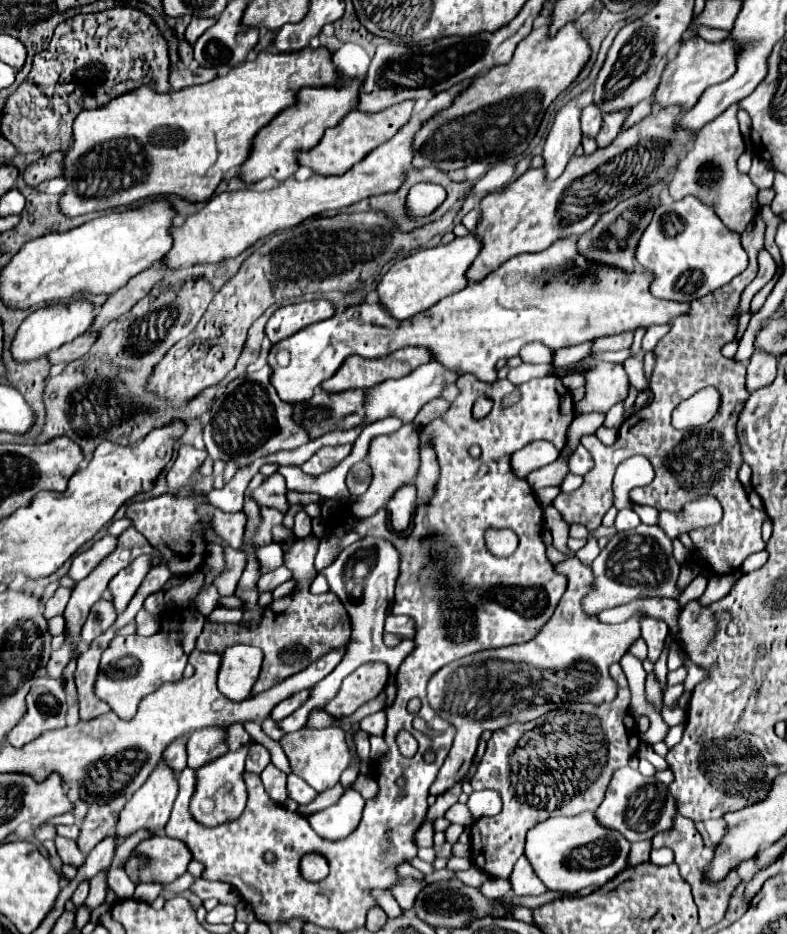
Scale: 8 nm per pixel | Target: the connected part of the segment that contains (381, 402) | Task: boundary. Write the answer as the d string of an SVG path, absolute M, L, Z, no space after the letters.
M430 361L426 365L420 365L416 371L412 371L410 375L402 377L402 379L388 379L388 381L382 381L380 385L374 385L372 389L364 389L366 393L366 401L364 401L364 411L366 411L366 417L364 417L364 423L348 431L340 431L336 435L336 443L338 445L346 445L346 443L354 443L356 437L358 437L364 428L364 425L372 423L372 421L378 421L378 419L384 419L384 417L398 417L402 423L412 423L414 417L418 415L418 411L422 409L424 403L428 403L430 399L436 399L440 397L442 389L448 385L448 383L454 383L456 381L456 373L440 367L440 363L436 361Z

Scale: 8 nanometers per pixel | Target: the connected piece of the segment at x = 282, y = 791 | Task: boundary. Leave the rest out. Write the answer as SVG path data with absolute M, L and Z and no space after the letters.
M272 763L262 771L262 783L264 789L268 791L268 795L276 801L276 803L284 803L288 799L288 787L286 787L286 775L276 769Z

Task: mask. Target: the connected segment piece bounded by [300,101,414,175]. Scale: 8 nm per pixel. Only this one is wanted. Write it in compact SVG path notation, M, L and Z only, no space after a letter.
M404 101L404 103L384 109L380 113L360 113L358 109L348 113L348 117L344 117L344 121L340 121L340 125L326 129L324 137L320 139L320 145L314 145L312 149L308 149L308 153L300 153L300 165L306 165L320 175L346 173L354 163L362 161L372 149L376 149L378 145L388 141L410 119L412 105L414 105L414 101Z

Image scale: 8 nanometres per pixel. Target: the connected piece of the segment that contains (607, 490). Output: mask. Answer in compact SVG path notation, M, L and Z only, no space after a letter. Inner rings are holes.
M756 217L748 229L742 233L742 247L746 249L748 257L750 257L750 265L744 273L740 273L738 277L734 277L728 285L696 299L690 303L690 315L686 317L678 317L672 325L672 329L660 339L660 343L656 345L654 353L656 353L656 369L652 373L652 379L650 379L650 389L654 393L654 401L636 411L634 415L630 415L618 429L618 439L614 445L606 447L602 445L594 435L586 435L582 437L582 445L590 451L592 459L594 459L594 469L584 475L584 483L580 489L576 489L574 493L570 495L564 495L560 493L556 499L554 499L554 507L562 513L564 521L566 523L580 523L584 527L588 527L590 531L596 529L598 525L601 525L602 519L605 513L613 506L613 490L612 490L612 477L614 477L614 469L628 457L632 455L644 455L654 471L656 471L656 477L650 485L644 485L644 487L634 487L630 491L630 499L632 503L638 503L638 505L650 505L650 507L656 507L658 511L672 511L672 513L678 513L684 509L684 505L692 499L698 499L700 495L714 495L720 505L722 505L722 519L720 523L716 525L710 525L710 527L698 527L698 529L692 529L690 531L690 539L694 543L694 551L692 551L692 561L694 563L708 563L708 569L716 575L726 575L730 571L736 571L740 569L742 561L756 553L756 551L762 551L766 547L766 543L762 541L762 535L760 535L760 527L762 527L762 521L764 521L764 511L760 509L754 509L748 501L748 495L742 487L742 483L738 481L738 469L740 465L744 463L742 459L742 451L740 451L740 441L736 437L736 421L738 421L738 415L740 415L740 407L744 407L744 401L748 401L750 393L746 389L746 367L742 363L734 363L734 361L728 361L722 357L720 349L722 345L730 343L736 335L736 323L732 321L732 313L738 305L738 299L740 299L740 293L742 289L756 277L756 271L758 271L758 253L764 249L764 221L760 217ZM702 387L716 387L720 391L720 409L716 413L716 417L712 417L712 421L700 429L692 429L692 431L678 431L672 427L672 411L676 409L676 405L684 399L688 399L692 393L700 391Z

